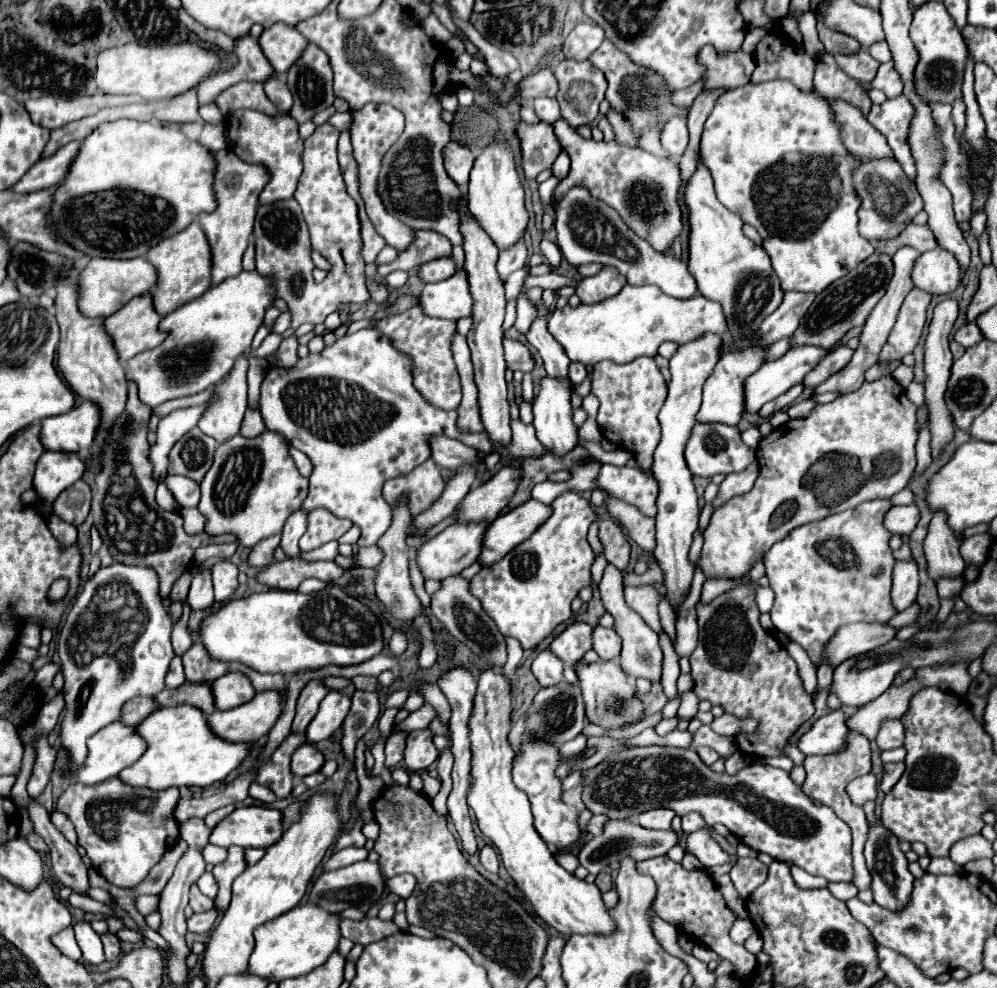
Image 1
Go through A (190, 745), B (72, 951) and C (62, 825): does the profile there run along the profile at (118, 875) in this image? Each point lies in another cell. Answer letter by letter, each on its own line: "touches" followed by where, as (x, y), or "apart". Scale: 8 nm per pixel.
A: touches (145, 786)
B: apart
C: touches (71, 822)

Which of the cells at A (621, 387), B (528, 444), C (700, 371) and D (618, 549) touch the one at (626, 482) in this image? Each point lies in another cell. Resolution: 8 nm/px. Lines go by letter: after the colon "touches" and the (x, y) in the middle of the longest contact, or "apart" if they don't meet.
A: touches (638, 466)
B: apart
C: touches (657, 494)
D: apart

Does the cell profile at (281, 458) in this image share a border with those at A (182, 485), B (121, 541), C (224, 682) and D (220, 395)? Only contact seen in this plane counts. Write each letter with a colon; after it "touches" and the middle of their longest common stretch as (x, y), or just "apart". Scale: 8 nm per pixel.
A: touches (200, 495)
B: touches (221, 534)
C: apart
D: touches (229, 439)

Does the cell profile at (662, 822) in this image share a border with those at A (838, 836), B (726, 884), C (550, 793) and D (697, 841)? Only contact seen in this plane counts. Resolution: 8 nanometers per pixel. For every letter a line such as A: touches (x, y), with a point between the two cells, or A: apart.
A: touches (656, 808)
B: apart
C: apart
D: apart

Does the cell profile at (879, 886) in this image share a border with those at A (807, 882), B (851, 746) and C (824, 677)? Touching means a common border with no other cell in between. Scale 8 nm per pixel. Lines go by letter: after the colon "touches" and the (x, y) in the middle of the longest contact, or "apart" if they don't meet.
A: apart
B: touches (865, 859)
C: apart

